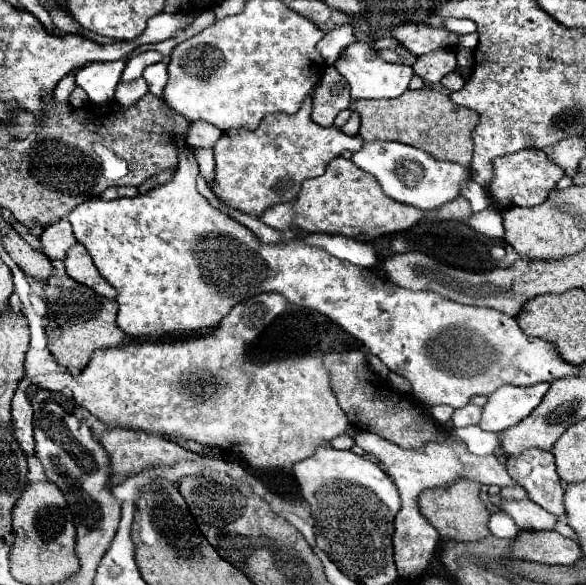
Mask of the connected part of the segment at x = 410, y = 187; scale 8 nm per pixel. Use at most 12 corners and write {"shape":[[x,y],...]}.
{"shape":[[395,141],[351,161],[389,197],[425,211],[459,195],[471,171]]}

